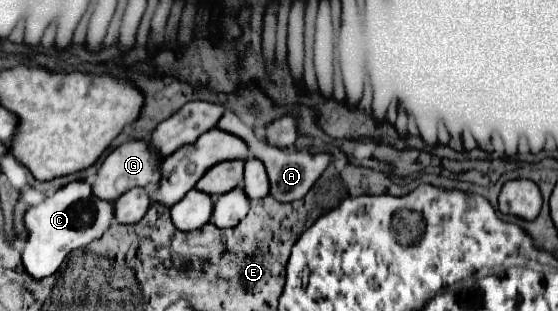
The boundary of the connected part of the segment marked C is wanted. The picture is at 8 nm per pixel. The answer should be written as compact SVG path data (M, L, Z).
M73 181L51 197L45 197L39 205L29 207L23 215L23 223L27 229L27 243L23 247L21 261L25 271L39 281L53 275L73 249L85 247L103 235L103 231L113 223L113 205L91 197L87 183Z

